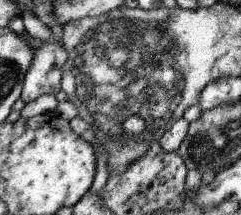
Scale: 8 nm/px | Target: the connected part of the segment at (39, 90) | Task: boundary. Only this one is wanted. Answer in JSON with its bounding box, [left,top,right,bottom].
[22,39,68,103]

